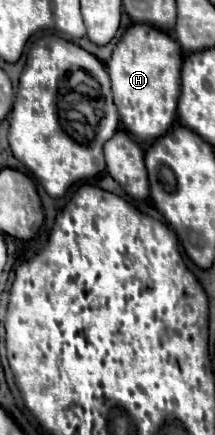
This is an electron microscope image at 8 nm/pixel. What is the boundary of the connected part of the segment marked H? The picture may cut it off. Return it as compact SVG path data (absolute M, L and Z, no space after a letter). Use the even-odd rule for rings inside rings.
M131 24L125 30L125 34L121 36L121 40L117 42L111 58L107 60L113 100L119 110L123 128L129 134L133 134L137 142L153 142L153 140L157 140L157 136L165 134L173 126L175 114L177 114L177 96L179 96L179 88L181 88L181 82L179 82L181 80L181 60L183 60L183 50L177 44L177 40L173 40L167 32L161 32L159 28L155 28L151 24Z

